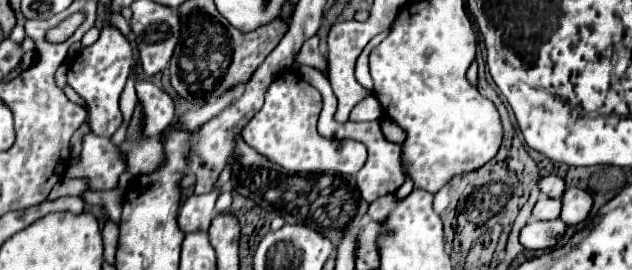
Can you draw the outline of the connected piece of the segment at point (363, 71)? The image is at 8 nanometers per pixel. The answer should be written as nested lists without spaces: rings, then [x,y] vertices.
[[[383,31],[383,33],[379,33],[379,35],[375,35],[367,45],[365,45],[365,49],[363,49],[363,53],[359,55],[359,59],[357,59],[357,67],[355,67],[355,77],[357,77],[357,81],[367,89],[367,91],[371,91],[371,87],[373,87],[373,83],[371,83],[371,75],[369,75],[369,65],[367,65],[367,57],[369,57],[369,53],[371,53],[371,49],[373,47],[377,47],[377,43],[381,43],[385,37],[389,35],[389,31]]]

